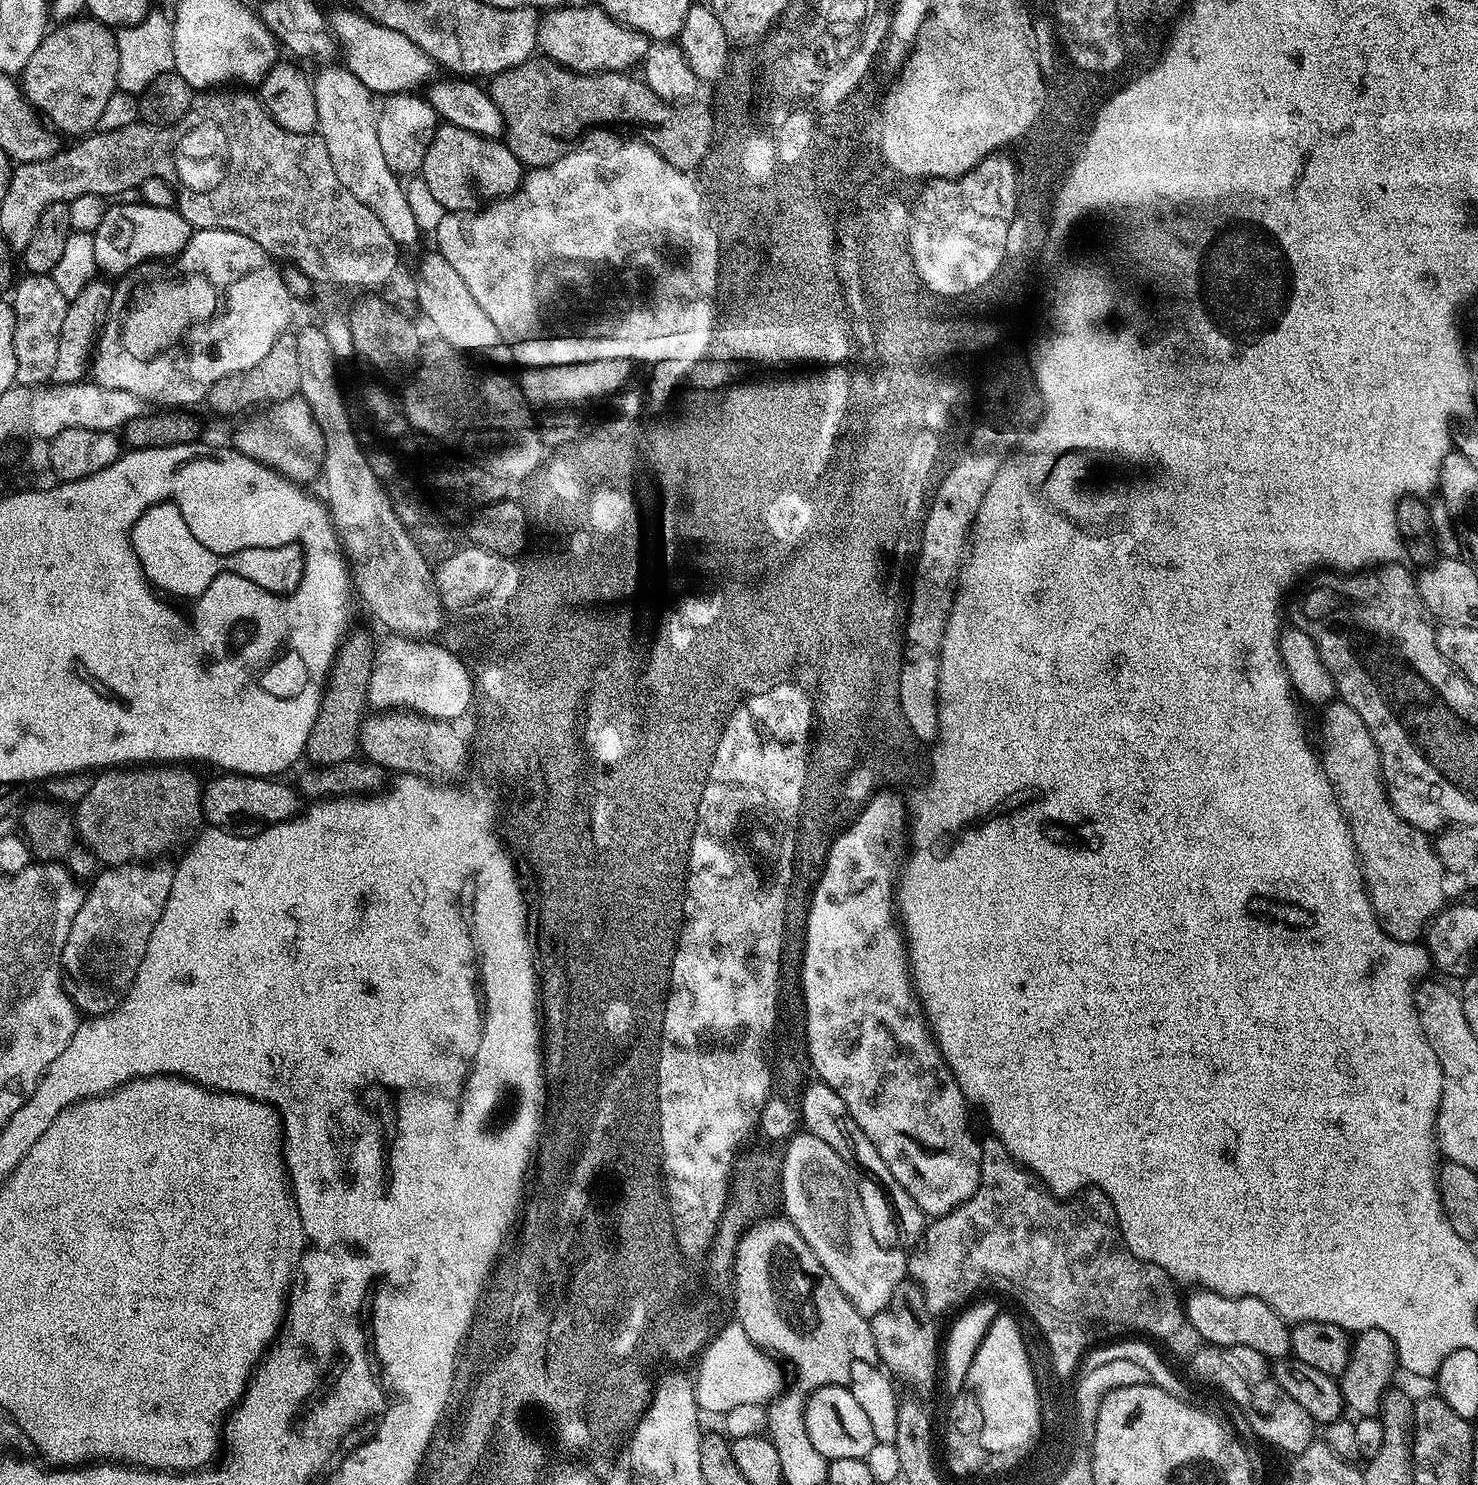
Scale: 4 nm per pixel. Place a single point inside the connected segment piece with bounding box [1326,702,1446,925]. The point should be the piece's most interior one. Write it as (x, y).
(1402, 870)

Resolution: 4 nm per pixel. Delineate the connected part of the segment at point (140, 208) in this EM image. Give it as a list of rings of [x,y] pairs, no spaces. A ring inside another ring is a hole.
[[[137,202],[137,204],[116,204],[109,205],[104,214],[104,218],[102,218],[102,222],[100,222],[100,226],[93,233],[94,235],[94,254],[97,267],[104,273],[104,271],[108,272],[107,275],[110,276],[120,276],[120,268],[127,268],[128,270],[137,267],[140,263],[148,262],[151,260],[162,260],[162,257],[168,256],[167,258],[179,255],[181,249],[188,244],[189,238],[193,234],[192,226],[186,222],[184,218],[182,218],[179,209],[173,208],[159,208],[158,206],[152,206],[150,204],[146,204],[143,202]]]

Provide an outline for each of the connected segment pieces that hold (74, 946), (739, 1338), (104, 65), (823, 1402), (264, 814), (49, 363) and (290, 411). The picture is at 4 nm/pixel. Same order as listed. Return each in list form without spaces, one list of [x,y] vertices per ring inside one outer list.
[[[129,862],[127,864],[117,864],[114,870],[109,876],[97,875],[94,882],[96,885],[92,889],[87,889],[82,906],[78,910],[78,914],[72,919],[72,925],[70,926],[70,934],[66,938],[66,946],[64,947],[64,955],[62,957],[62,972],[64,989],[68,991],[68,997],[71,998],[72,1003],[76,1005],[77,1009],[81,1013],[87,1014],[89,1017],[104,1016],[107,1012],[112,1012],[116,1007],[124,1001],[124,995],[130,990],[130,986],[134,982],[134,978],[138,974],[138,966],[142,966],[142,958],[146,958],[146,942],[150,942],[150,934],[154,934],[154,926],[158,926],[158,918],[162,918],[162,910],[166,910],[166,898],[170,898],[170,886],[172,885],[172,873],[171,867],[167,868],[164,864],[156,864],[160,862],[152,862],[140,872],[140,880],[136,880],[136,868],[135,863]]]
[[[725,1323],[721,1327],[698,1360],[700,1369],[697,1370],[696,1376],[694,1375],[694,1387],[696,1405],[704,1414],[726,1414],[734,1410],[734,1406],[771,1402],[781,1395],[785,1387],[784,1376],[780,1373],[779,1366],[771,1360],[773,1357],[748,1337],[740,1323],[731,1323]]]
[[[77,18],[57,23],[45,35],[38,50],[34,50],[34,58],[26,62],[22,89],[25,98],[53,129],[65,137],[80,138],[97,127],[106,102],[118,90],[117,78],[116,32],[99,20]]]
[[[824,1384],[809,1395],[804,1405],[804,1425],[814,1442],[814,1450],[830,1462],[864,1460],[878,1442],[870,1418],[866,1418],[858,1398],[854,1398],[851,1387],[843,1384]]]
[[[224,772],[216,774],[208,785],[203,785],[198,796],[198,803],[203,819],[212,826],[232,826],[235,820],[264,820],[265,825],[280,824],[283,820],[291,819],[302,808],[302,800],[291,783],[283,784],[283,779],[266,776],[243,776],[241,772]]]
[[[51,275],[23,277],[25,280],[15,285],[10,303],[16,315],[16,330],[22,334],[22,348],[28,351],[28,372],[32,376],[51,377],[58,362],[58,338],[62,334],[62,322],[66,318],[69,299],[52,281]]]
[[[297,394],[288,400],[279,400],[261,412],[264,413],[257,420],[246,421],[240,432],[247,455],[293,481],[312,480],[315,476],[317,479],[324,458],[324,434],[303,396]]]

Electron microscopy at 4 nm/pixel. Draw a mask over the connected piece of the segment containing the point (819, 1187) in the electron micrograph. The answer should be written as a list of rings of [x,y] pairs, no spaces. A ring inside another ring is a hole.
[[[801,1131],[788,1141],[782,1152],[780,1165],[780,1190],[782,1208],[785,1208],[786,1219],[802,1234],[804,1241],[814,1250],[818,1262],[834,1278],[836,1287],[842,1290],[844,1297],[856,1307],[866,1318],[877,1316],[890,1302],[894,1290],[905,1279],[904,1271],[908,1268],[908,1260],[899,1252],[901,1249],[883,1248],[872,1233],[872,1224],[868,1221],[868,1212],[856,1193],[856,1184],[852,1181],[853,1169],[822,1138],[812,1132]]]

